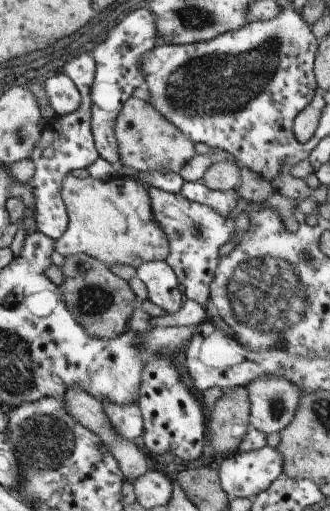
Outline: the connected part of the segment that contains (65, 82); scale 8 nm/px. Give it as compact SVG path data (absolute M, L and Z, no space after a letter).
M60 73L57 77L50 77L42 87L57 116L75 112L80 107L81 93L66 74Z

